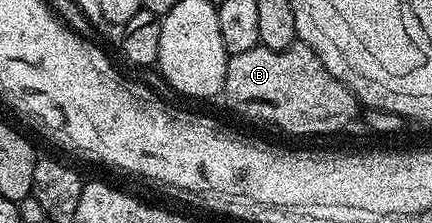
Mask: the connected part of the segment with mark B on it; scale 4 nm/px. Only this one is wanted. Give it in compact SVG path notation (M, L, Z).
M298 41L285 51L259 45L255 49L247 49L247 53L229 56L223 99L239 114L262 119L265 123L274 123L281 131L290 131L293 135L329 135L332 131L343 130L357 115L357 99L349 89L325 68L323 61L313 50Z

